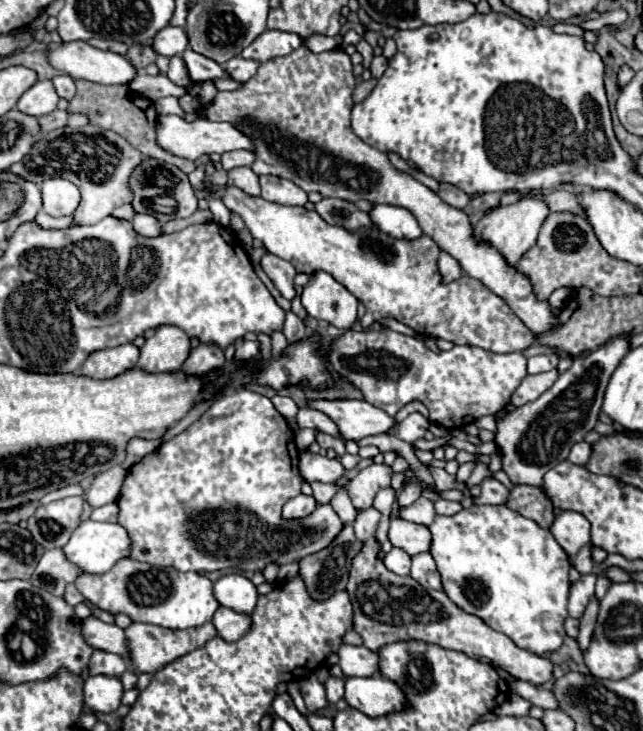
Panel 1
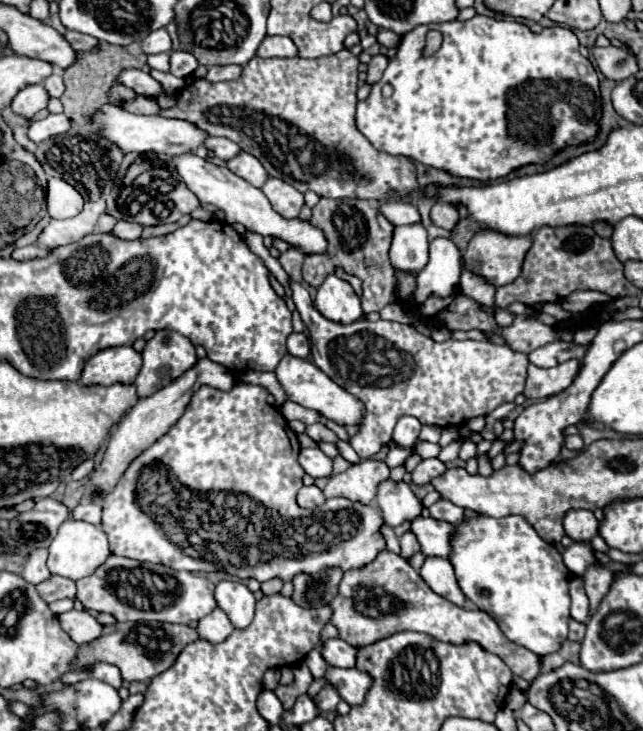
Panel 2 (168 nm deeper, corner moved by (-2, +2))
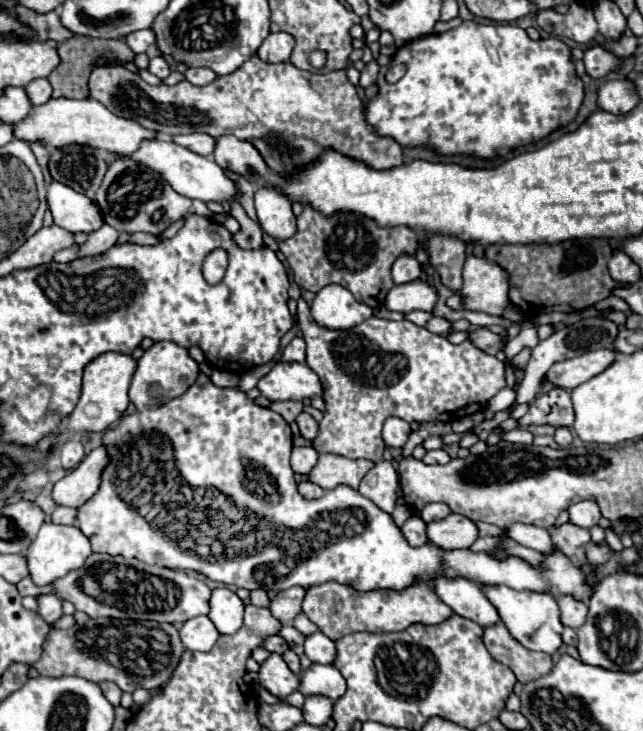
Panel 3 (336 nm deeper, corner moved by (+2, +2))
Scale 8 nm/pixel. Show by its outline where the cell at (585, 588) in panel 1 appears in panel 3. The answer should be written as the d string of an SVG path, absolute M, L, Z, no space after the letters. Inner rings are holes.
M557 595L557 603L561 609L561 623L571 629L579 629L587 617L587 605L571 595Z

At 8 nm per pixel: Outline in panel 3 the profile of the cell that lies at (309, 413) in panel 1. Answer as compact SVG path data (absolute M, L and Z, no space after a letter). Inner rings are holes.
M275 401L269 405L269 409L277 411L287 423L293 423L299 413L303 413L303 403L301 401Z

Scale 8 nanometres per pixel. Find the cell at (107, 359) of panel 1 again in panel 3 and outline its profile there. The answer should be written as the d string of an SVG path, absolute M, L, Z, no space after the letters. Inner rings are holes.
M113 351L103 353L103 355L95 357L91 363L87 363L85 373L83 373L83 387L81 387L79 403L73 409L73 413L69 413L61 421L61 431L51 441L55 445L61 445L67 439L71 439L77 431L103 431L113 421L121 419L129 405L127 391L129 391L129 383L131 383L135 369L137 369L137 361L131 355L113 353Z

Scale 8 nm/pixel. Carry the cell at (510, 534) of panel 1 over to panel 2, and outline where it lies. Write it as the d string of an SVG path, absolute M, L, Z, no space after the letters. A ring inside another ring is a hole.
M509 515L501 519L493 517L473 517L457 525L457 533L453 535L453 553L451 563L455 567L455 575L465 597L485 611L489 617L497 621L501 631L517 645L527 647L537 655L549 655L561 649L567 639L569 625L569 569L563 565L561 553L555 545L545 543L537 531L519 515Z

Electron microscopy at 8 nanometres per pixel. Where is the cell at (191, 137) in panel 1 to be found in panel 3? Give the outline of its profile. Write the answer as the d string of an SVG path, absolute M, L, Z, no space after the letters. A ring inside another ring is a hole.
M49 99L45 105L35 107L23 121L15 125L15 137L23 141L35 141L41 139L47 147L61 147L69 143L83 143L89 147L97 147L103 151L119 153L119 155L131 155L135 153L143 141L155 139L159 133L153 129L145 129L133 119L119 117L111 113L105 105L101 105L95 99Z

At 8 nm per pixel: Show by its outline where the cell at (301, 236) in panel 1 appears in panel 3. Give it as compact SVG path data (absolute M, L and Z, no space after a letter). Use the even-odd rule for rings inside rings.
M163 139L145 141L145 145L141 145L141 149L137 149L137 153L133 153L131 157L143 165L149 165L153 171L161 173L161 177L165 177L165 181L169 181L169 185L183 197L199 199L203 203L229 203L239 201L241 197L237 183L211 157L197 155L173 141Z

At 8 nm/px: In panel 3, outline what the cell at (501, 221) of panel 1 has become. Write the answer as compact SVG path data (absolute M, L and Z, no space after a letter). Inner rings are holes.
M469 255L463 265L463 305L471 311L499 315L509 305L509 273L477 255Z

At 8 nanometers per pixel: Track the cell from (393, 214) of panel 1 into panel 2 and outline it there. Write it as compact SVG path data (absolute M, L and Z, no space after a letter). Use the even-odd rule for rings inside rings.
M399 225L393 231L391 263L401 273L417 275L429 261L429 241L423 225Z

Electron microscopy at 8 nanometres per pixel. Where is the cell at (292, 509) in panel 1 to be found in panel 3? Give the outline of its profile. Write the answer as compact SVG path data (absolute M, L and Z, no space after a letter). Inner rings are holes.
M311 481L299 483L299 493L301 493L305 499L319 499L319 497L325 495L325 491L323 491L319 485L311 483Z

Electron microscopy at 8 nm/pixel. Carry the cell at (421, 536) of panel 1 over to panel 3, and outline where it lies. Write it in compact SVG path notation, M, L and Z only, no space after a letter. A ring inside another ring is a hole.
M451 513L441 521L427 523L427 539L443 551L467 549L477 539L477 527L467 517Z

